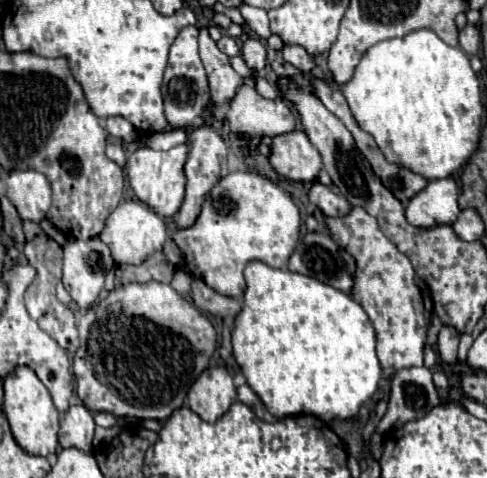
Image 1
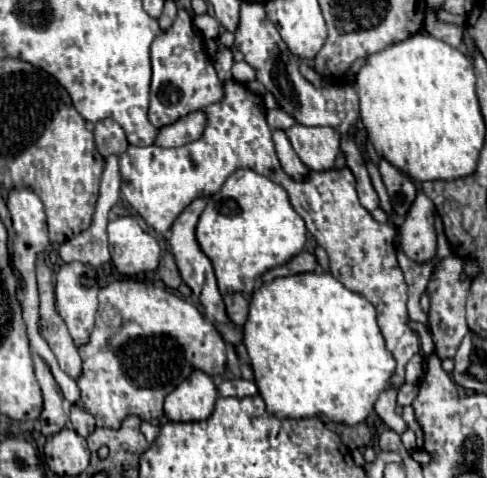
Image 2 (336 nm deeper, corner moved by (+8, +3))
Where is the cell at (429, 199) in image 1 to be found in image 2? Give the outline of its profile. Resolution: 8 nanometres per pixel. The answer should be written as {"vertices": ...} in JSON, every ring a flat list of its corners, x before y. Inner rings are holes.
{"vertices":[[418,192,412,208,408,210,404,224,400,226,402,250,414,262,428,262,436,254,436,208,432,200]]}

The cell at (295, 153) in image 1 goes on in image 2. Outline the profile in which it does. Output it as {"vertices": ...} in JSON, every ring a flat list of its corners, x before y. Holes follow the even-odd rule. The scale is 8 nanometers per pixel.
{"vertices":[[294,124,286,130,286,136,308,170,330,170,340,152,340,136,334,128,308,128]]}

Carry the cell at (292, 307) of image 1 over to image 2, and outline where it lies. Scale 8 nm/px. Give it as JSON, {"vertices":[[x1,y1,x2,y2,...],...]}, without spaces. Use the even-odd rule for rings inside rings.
{"vertices":[[310,272,310,274,284,276,284,278,276,278,272,282,260,284,260,288,256,288,252,298,250,298,250,316,248,316,248,322,244,324,244,346,248,350,254,380,256,380,256,386,258,386,262,400,266,404,266,410,278,418,312,418,314,416,314,418,328,418,332,422,342,422,348,426,360,424,374,410,374,402,376,402,378,394,388,386,388,380,390,380,394,366,396,366,392,354,384,346,384,338,382,338,378,322,376,322,374,306,364,296,346,290,330,272]]}

